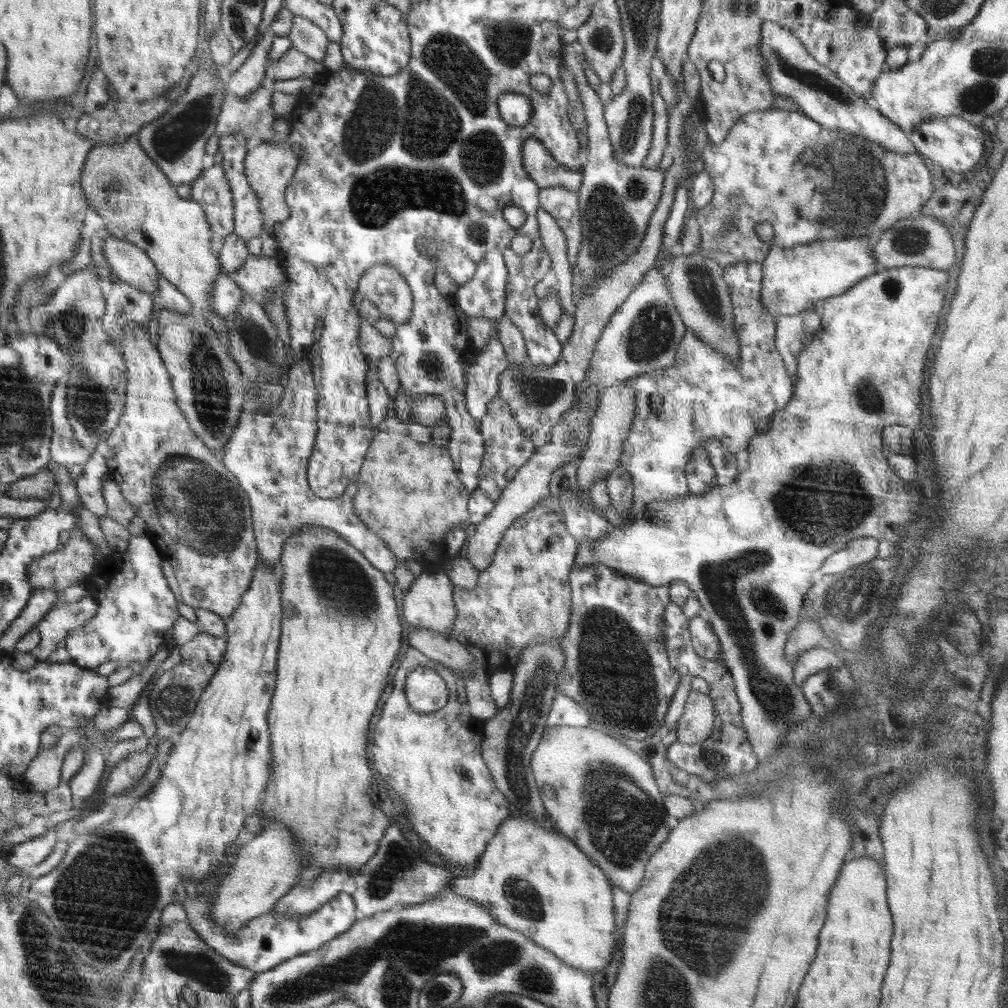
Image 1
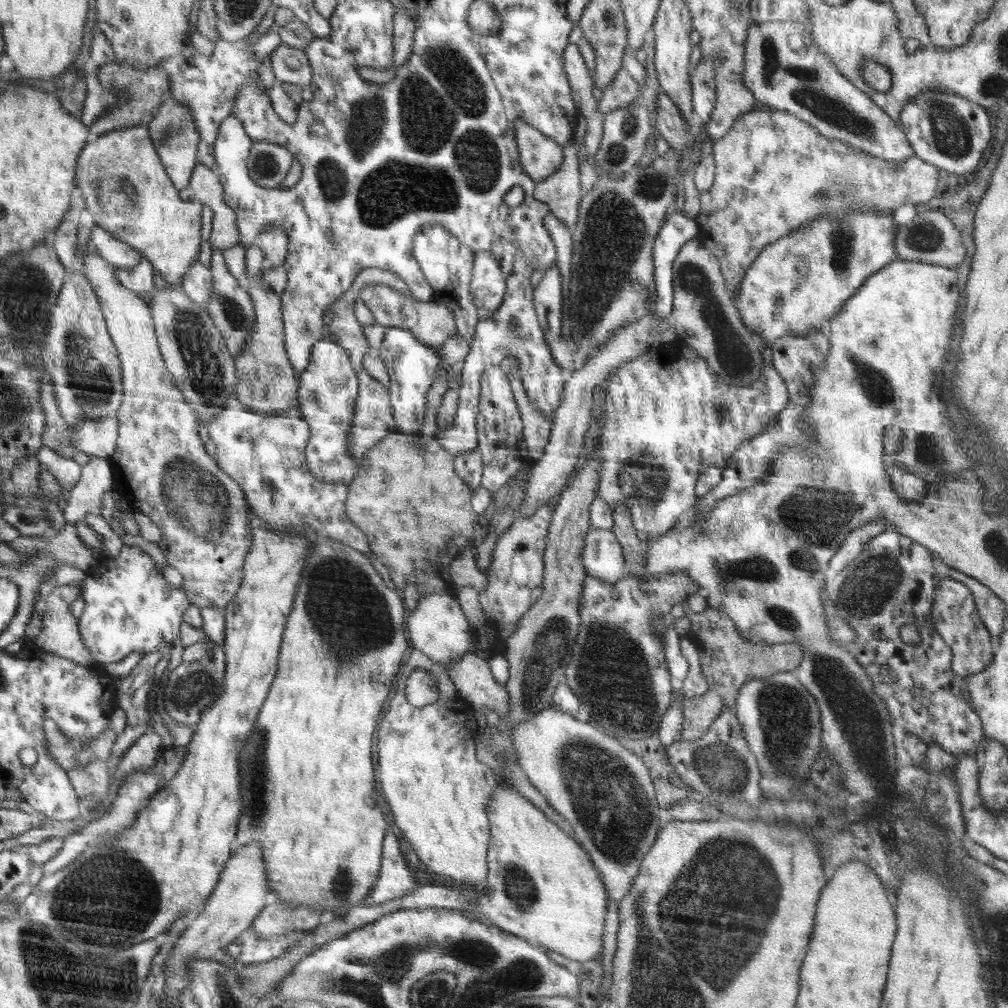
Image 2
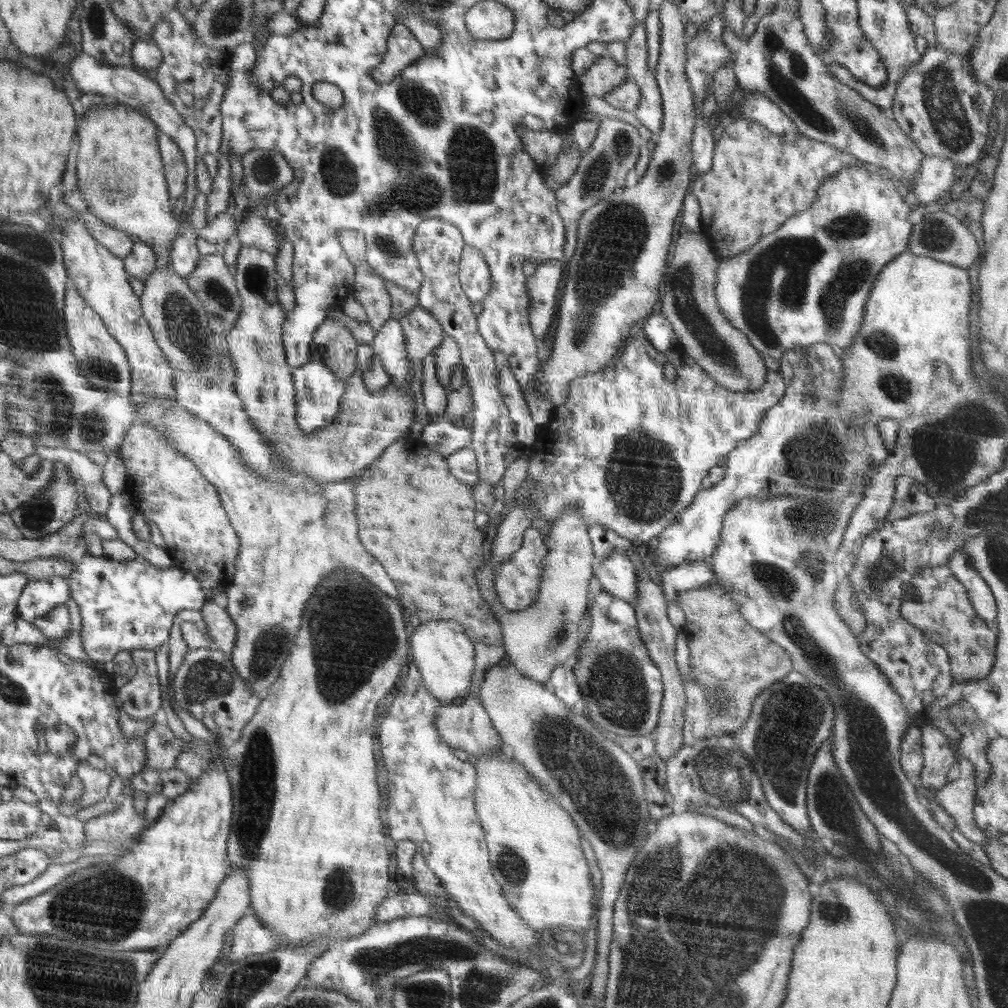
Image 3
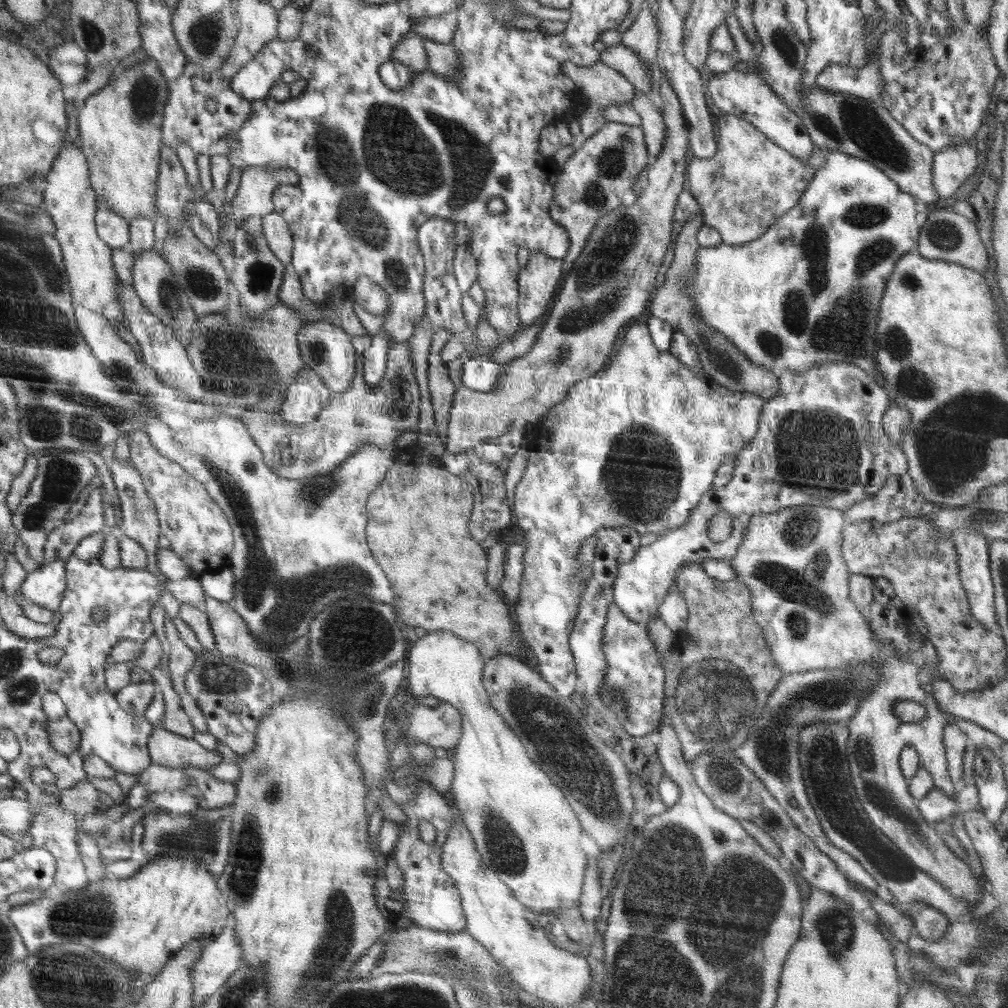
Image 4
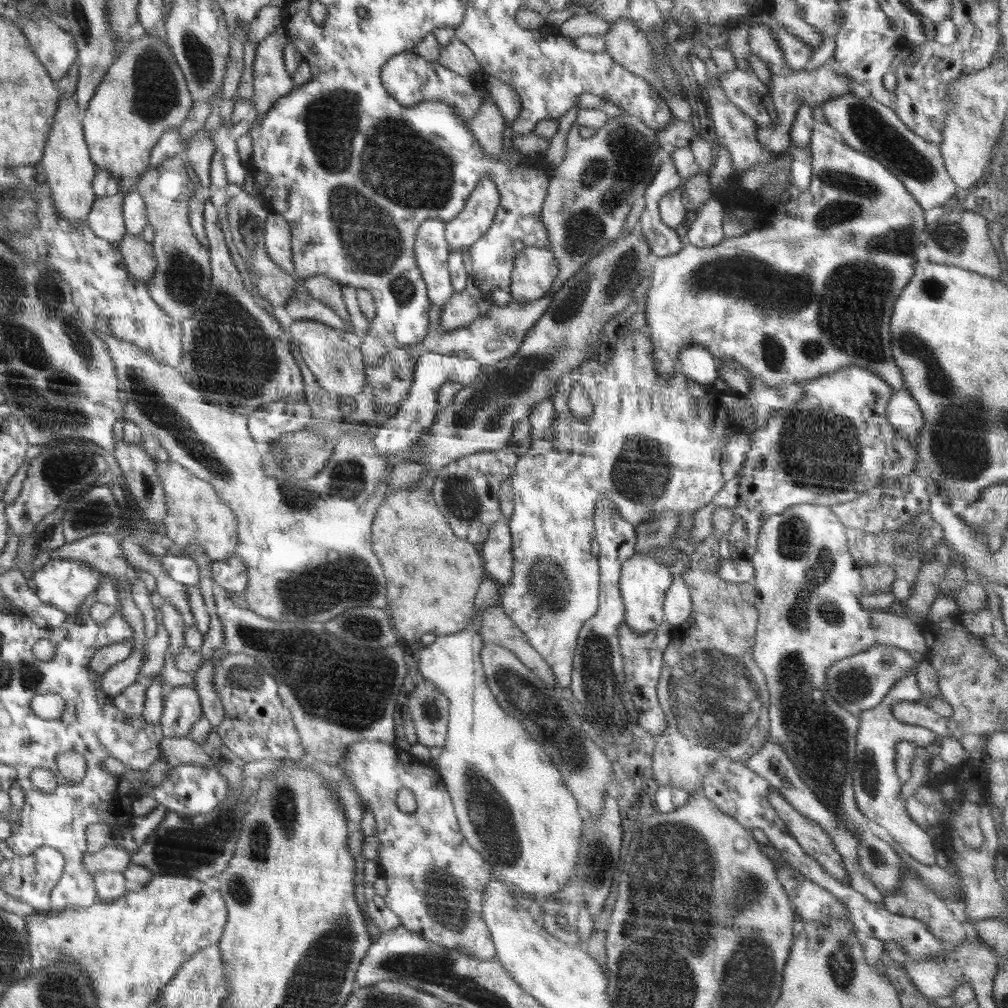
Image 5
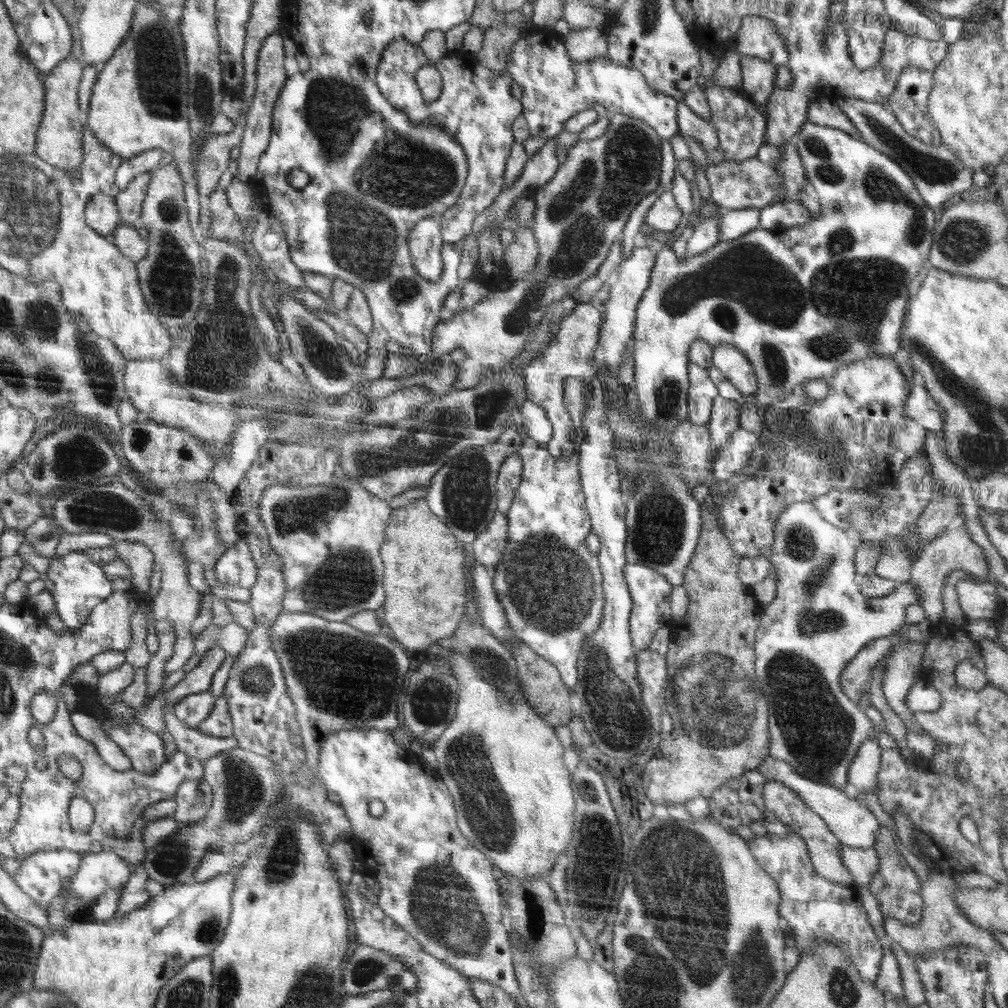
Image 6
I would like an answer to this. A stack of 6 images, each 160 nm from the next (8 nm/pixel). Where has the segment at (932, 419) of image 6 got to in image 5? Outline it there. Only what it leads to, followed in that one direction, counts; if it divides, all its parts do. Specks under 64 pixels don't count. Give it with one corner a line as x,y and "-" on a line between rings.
900,388
893,393
887,406
886,418
902,438
912,443
920,437
925,418
907,390
908,388

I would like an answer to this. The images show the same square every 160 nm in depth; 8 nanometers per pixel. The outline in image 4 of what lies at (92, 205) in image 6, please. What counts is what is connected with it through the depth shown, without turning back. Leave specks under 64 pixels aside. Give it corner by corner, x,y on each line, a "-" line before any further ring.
112,209
96,212
97,235
111,248
127,249
130,242
129,221

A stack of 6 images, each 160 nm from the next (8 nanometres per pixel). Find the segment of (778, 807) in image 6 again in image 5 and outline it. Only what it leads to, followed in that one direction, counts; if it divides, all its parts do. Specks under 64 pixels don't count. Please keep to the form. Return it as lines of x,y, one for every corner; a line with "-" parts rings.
776,789
767,794
769,805
775,808
804,852
811,856
830,875
844,884
849,884
849,874
845,869
841,854
835,849
828,833
814,821
802,816
788,804

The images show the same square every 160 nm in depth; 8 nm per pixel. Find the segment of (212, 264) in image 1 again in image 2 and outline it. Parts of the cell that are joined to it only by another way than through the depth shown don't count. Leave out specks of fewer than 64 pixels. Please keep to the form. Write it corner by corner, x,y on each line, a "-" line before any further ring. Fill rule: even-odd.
145,122
101,134
96,141
86,144
79,156
77,183
87,209
95,216
95,223
117,237
117,240
133,245
167,283
178,285
188,274
192,267
190,262
196,260
200,250
200,214
203,202
193,198
190,200
192,206
186,206
187,202
178,198
178,189
165,171
165,165
160,164
161,157
156,151
-
232,211
232,222
228,218
228,228
232,224
230,232
232,242
236,246
223,250
223,257
229,265
230,272
245,280
256,311
256,330
249,336
244,352
234,358
238,376
235,397
264,416
274,416
299,406
297,372
293,369
285,348
284,305
281,303
280,295
287,285
287,270
283,264
289,249
288,236
280,227
264,227
261,230
262,234
257,237
257,244
246,249
238,242
237,218
234,218
234,213

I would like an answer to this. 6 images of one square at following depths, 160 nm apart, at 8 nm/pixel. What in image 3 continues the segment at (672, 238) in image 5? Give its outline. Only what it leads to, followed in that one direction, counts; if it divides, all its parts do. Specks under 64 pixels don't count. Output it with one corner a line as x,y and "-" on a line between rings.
852,165
843,168
837,175
832,175
826,179
820,187
817,188
817,195
812,206
809,209
799,212
796,216
791,216
785,223
773,233
770,233
758,241
757,245
741,254
731,256
730,258
718,258
719,266
716,269
715,297
717,305
720,307
726,320
743,332
750,341
750,344
761,354
761,356
770,362
771,360
780,360
781,356
793,350
794,347
808,348
812,344
824,343
833,347
833,350
840,354
840,350
847,350
854,342
856,335
859,334
859,328
862,326
862,319
865,311
866,301
869,299
870,291
874,286
876,277
880,271
892,262
901,252
908,247
909,238
912,232
912,223
908,220
913,207
909,206
904,196
901,195
899,188
894,181
888,179
888,176
882,176
865,171
860,165

